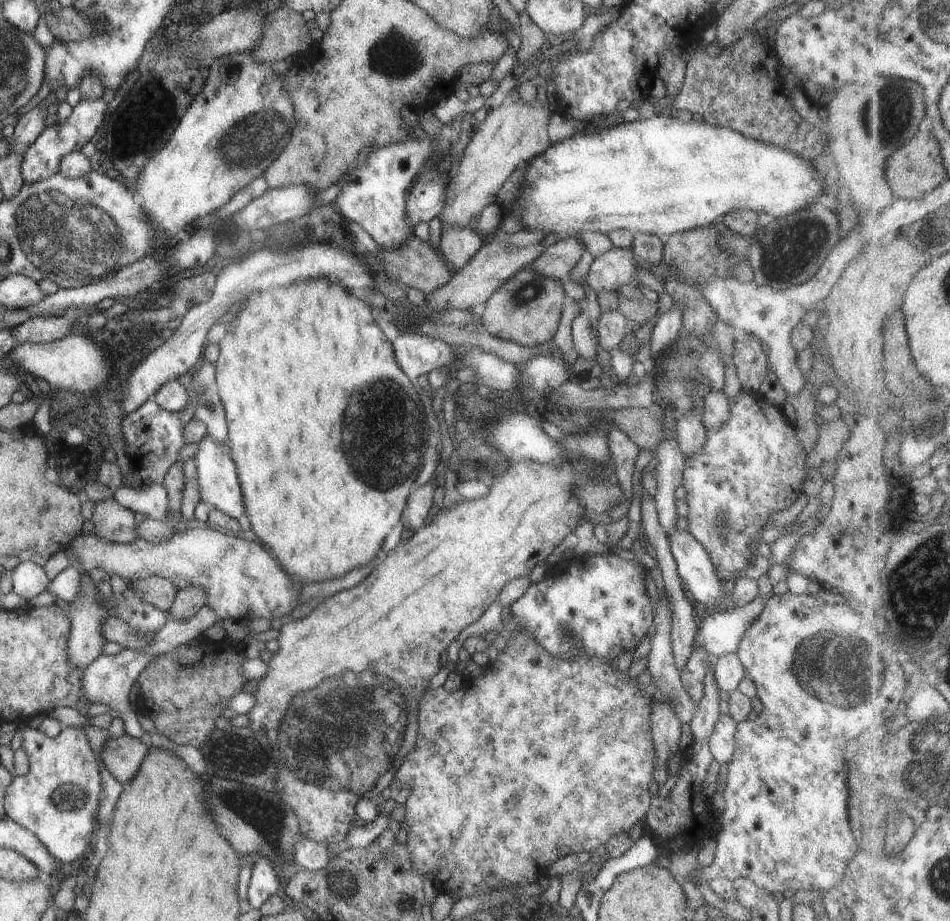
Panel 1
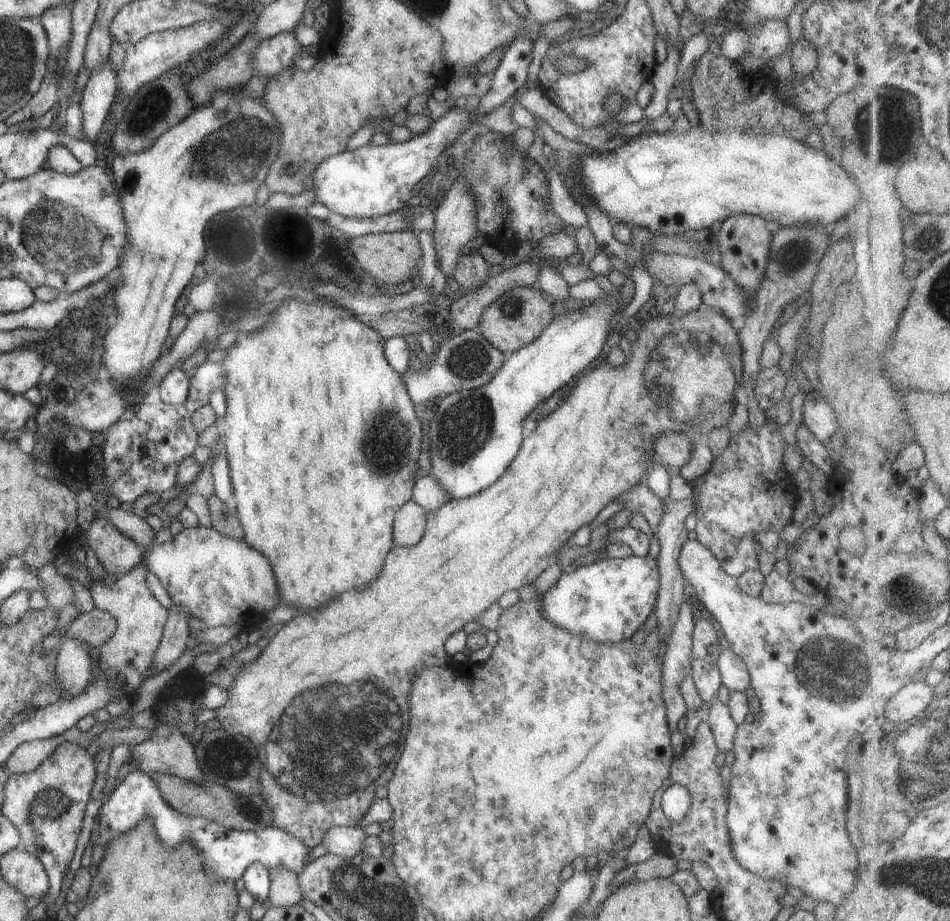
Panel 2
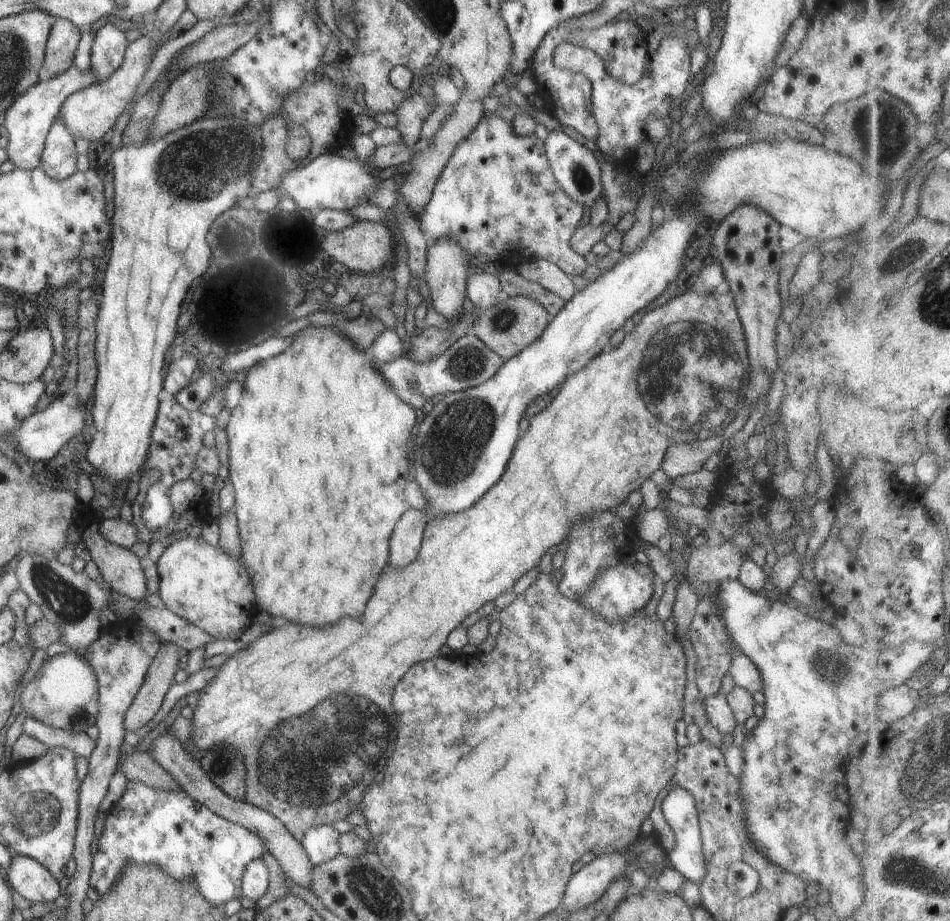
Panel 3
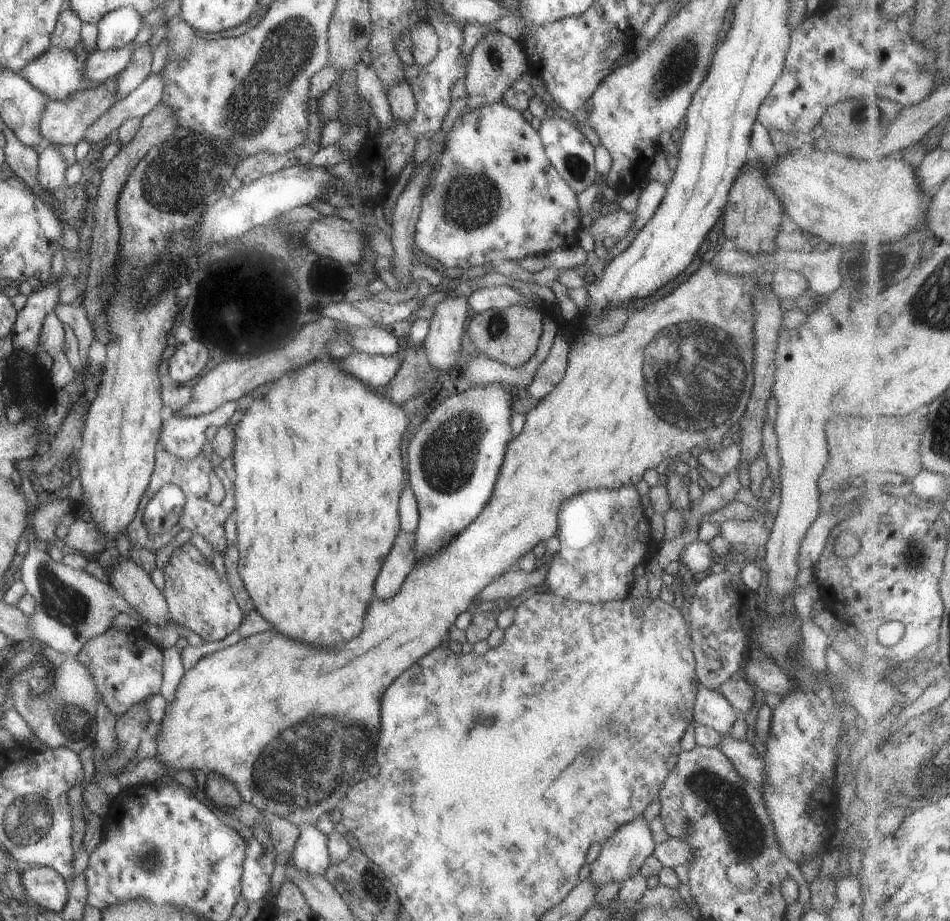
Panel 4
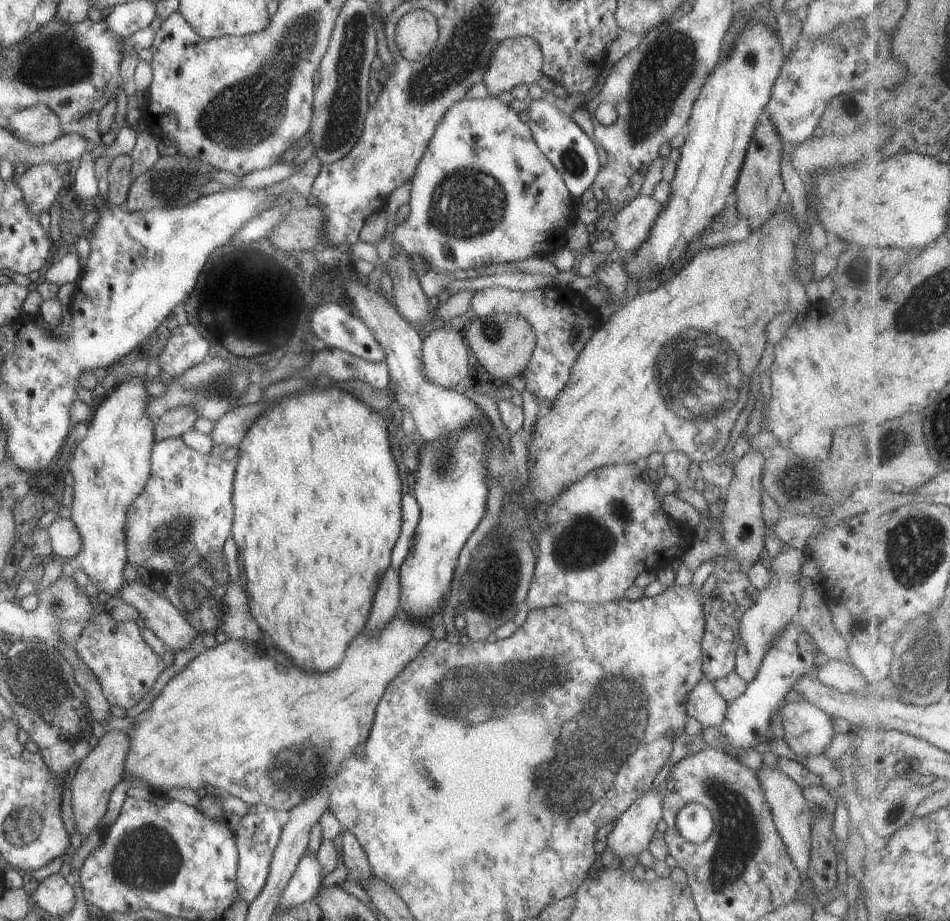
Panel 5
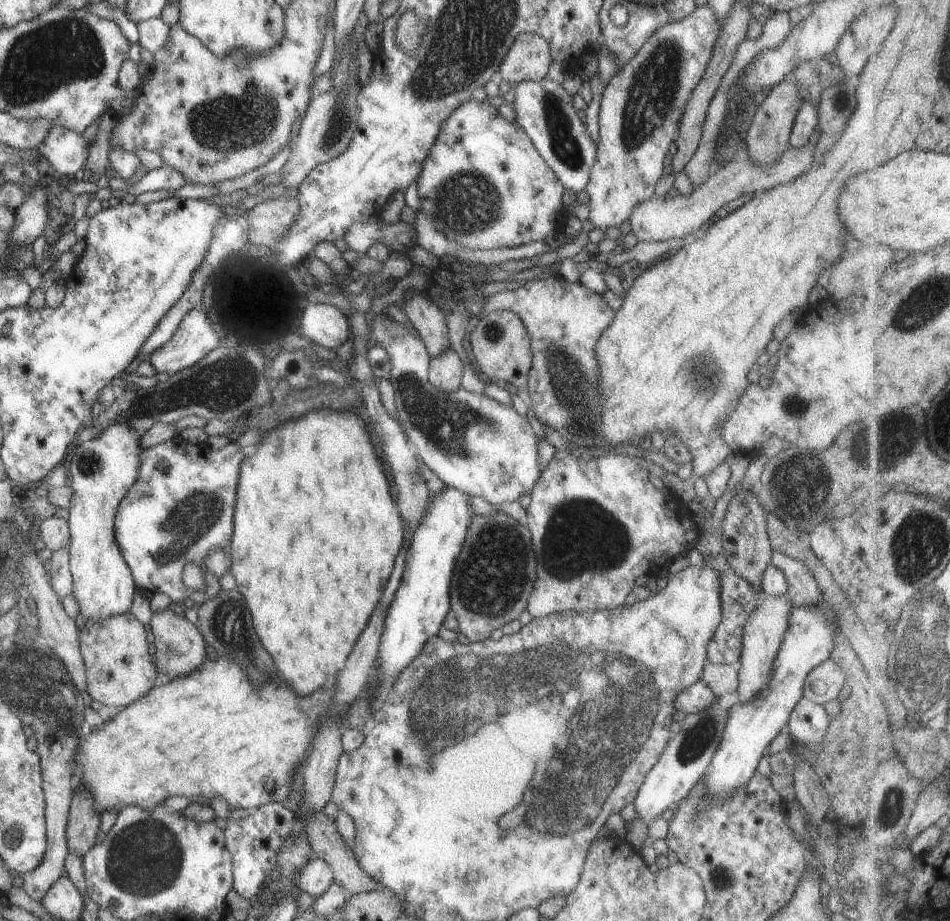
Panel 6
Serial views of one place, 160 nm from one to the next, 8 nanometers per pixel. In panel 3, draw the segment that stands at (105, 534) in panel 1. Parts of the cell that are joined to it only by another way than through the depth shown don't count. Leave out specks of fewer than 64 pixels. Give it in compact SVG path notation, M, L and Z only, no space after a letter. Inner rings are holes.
M89 524L80 536L83 536L81 544L88 549L91 560L101 574L101 580L107 584L109 590L137 600L141 605L148 592L144 566L133 551L105 540L97 532L97 524Z

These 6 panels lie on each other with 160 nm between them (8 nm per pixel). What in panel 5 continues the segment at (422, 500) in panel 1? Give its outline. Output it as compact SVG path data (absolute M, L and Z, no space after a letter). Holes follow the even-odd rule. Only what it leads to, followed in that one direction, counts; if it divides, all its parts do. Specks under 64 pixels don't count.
M387 568L379 588L373 596L373 606L371 612L367 616L365 622L365 630L363 632L379 632L381 626L385 626L396 612L399 611L399 572L393 568Z

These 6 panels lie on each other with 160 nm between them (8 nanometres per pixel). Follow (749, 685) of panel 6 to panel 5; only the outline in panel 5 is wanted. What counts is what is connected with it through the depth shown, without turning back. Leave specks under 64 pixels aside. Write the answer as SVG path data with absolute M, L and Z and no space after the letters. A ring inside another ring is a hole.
M786 544L781 552L777 552L777 556L773 560L765 561L771 572L771 580L763 590L759 591L755 603L747 608L739 618L739 643L735 652L734 672L746 684L757 675L772 638L795 619L799 596L801 596L801 588L799 588L797 580L799 580L799 568L804 563L802 554L802 551L789 548Z

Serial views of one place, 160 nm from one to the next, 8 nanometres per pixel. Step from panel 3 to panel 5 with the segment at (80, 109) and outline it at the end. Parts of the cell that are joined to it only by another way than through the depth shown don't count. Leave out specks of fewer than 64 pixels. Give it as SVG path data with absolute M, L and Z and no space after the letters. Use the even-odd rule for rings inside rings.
M35 104L8 117L7 132L35 145L50 144L62 137L58 118L45 104Z

